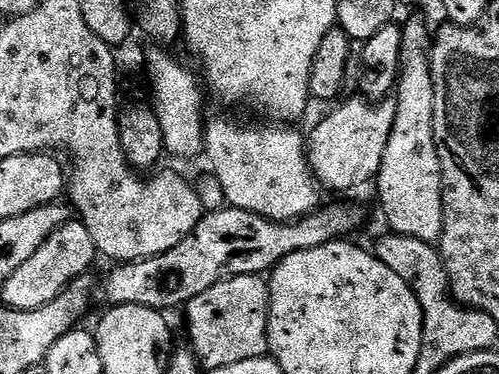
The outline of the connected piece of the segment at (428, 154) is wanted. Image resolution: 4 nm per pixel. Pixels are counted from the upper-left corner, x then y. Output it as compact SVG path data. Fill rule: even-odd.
M411 19L408 23L402 24L403 28L403 48L401 49L401 61L399 62L399 81L393 92L395 104L395 116L393 117L393 127L389 133L389 145L385 145L385 157L381 157L381 169L377 176L377 184L379 183L379 203L383 206L383 215L387 218L387 223L392 232L405 237L417 237L417 241L425 241L426 243L438 244L441 233L443 232L443 174L441 173L441 161L437 153L437 145L435 144L435 134L433 133L433 73L431 72L431 48L433 46L432 36L427 35L427 27L419 19Z

